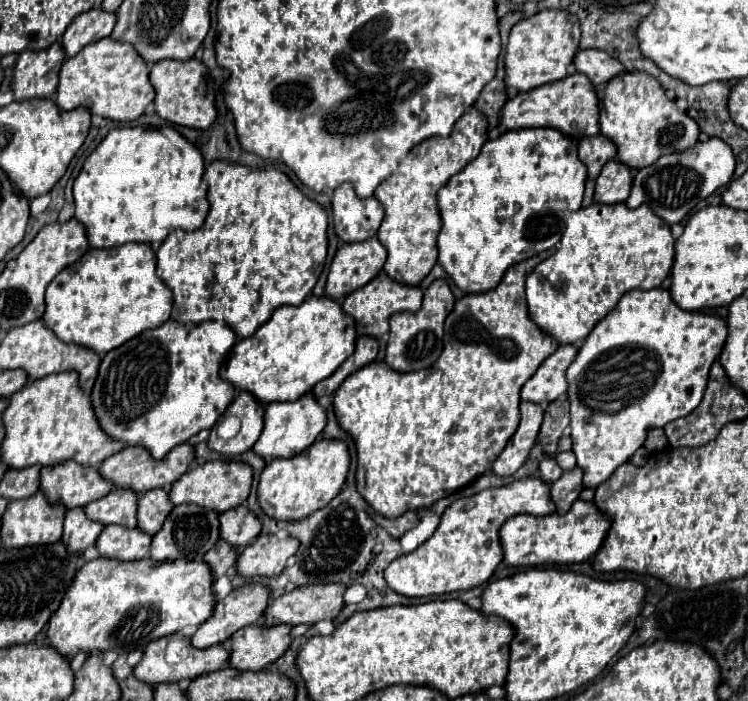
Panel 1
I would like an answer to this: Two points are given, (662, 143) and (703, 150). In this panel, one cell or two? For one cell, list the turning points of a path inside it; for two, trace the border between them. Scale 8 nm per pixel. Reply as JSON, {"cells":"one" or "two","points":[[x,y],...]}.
{"cells":"two","points":[[634,172],[653,165],[660,157],[687,151],[699,141]]}

